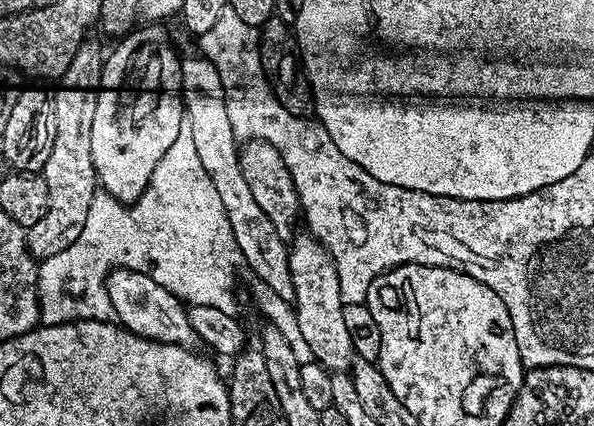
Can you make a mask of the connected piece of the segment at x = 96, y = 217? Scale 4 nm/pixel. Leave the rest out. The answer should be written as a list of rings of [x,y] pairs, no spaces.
[[[183,134],[175,142],[171,142],[171,150],[167,150],[167,154],[163,154],[163,158],[159,158],[159,166],[155,166],[155,174],[151,174],[151,182],[145,187],[139,199],[126,206],[120,200],[115,199],[110,192],[97,191],[91,198],[91,210],[87,210],[87,222],[83,225],[83,234],[79,234],[79,238],[75,238],[75,242],[71,242],[71,246],[67,246],[67,250],[40,261],[37,269],[40,323],[52,326],[54,324],[68,324],[71,320],[109,320],[113,316],[113,307],[111,306],[111,298],[105,289],[105,278],[107,273],[114,268],[145,272],[151,278],[155,278],[155,282],[159,282],[159,286],[171,290],[171,294],[178,296],[186,305],[215,306],[227,314],[237,316],[239,310],[237,309],[237,296],[233,293],[233,275],[237,272],[237,264],[239,268],[240,260],[241,252],[233,237],[231,222],[228,221],[227,214],[223,210],[223,201],[219,199],[219,194],[215,194],[215,182],[211,182],[207,170],[203,170],[203,162],[199,162],[199,154],[195,154],[195,146],[189,142],[188,135]]]

